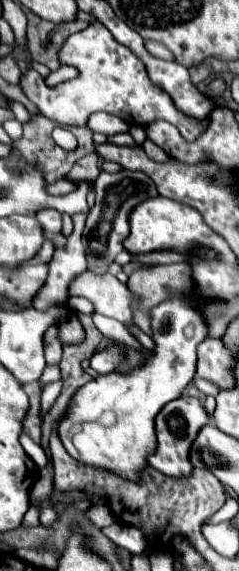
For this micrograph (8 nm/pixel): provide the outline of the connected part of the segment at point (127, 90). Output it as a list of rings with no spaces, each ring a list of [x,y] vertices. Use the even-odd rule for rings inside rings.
[[[91,23],[87,29],[71,35],[59,49],[59,63],[75,67],[79,77],[63,81],[55,87],[45,87],[44,78],[31,68],[19,81],[21,91],[39,107],[39,111],[59,125],[87,125],[91,113],[105,111],[135,125],[147,125],[163,119],[175,125],[185,141],[195,141],[211,122],[210,116],[197,121],[187,119],[181,111],[175,111],[171,97],[151,83],[143,61],[129,47],[117,43],[103,23]]]

